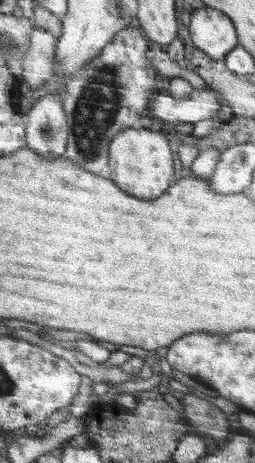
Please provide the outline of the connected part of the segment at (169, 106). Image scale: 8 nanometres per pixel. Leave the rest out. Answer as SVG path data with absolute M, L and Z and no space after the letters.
M211 86L194 90L194 93L182 100L164 91L149 101L147 117L151 113L165 122L194 124L214 118L221 109L221 97L221 93Z

